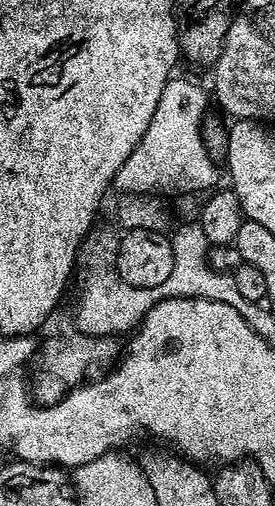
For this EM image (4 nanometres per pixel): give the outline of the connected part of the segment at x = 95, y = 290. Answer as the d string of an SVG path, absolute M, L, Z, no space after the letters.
M187 221L187 224L179 231L179 239L175 243L175 264L173 273L169 273L166 281L161 281L161 285L156 289L154 287L134 287L126 283L119 276L119 269L116 267L117 253L119 252L120 236L114 235L111 231L99 231L92 229L83 239L79 246L77 256L77 279L79 275L79 300L75 303L75 323L74 325L80 332L87 335L114 336L119 337L122 331L126 333L134 332L141 320L147 316L149 309L157 305L162 299L175 299L181 297L195 297L197 299L208 299L209 301L221 301L225 305L233 305L233 309L243 307L243 303L250 301L237 290L237 281L234 274L226 270L219 270L211 266L209 258L209 244L205 237L205 229L197 221Z

